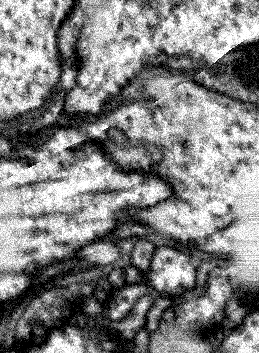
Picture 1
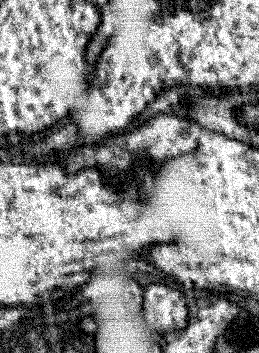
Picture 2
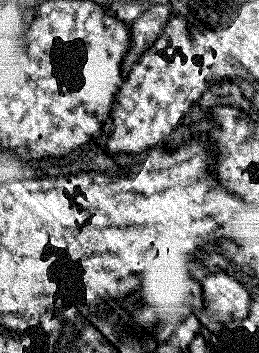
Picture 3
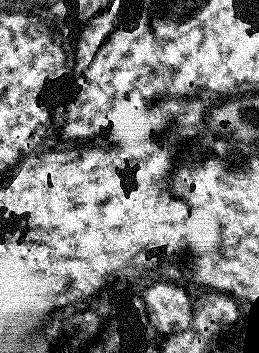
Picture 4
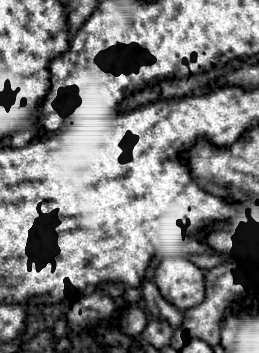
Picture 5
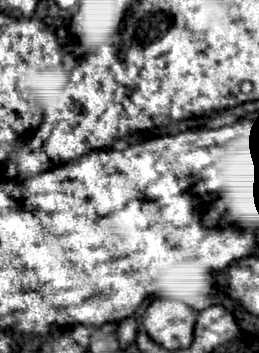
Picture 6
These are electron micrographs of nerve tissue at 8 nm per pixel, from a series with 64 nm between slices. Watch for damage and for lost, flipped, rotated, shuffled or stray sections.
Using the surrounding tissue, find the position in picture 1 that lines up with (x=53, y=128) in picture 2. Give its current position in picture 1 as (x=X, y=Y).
(x=28, y=118)

